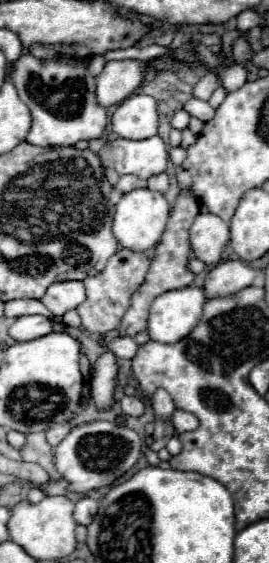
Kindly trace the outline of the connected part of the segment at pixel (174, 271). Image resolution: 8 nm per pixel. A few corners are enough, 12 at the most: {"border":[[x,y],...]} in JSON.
{"border":[[182,189],[144,283],[134,291],[118,333],[148,325],[152,301],[188,287],[194,273],[188,229],[200,213]]}

